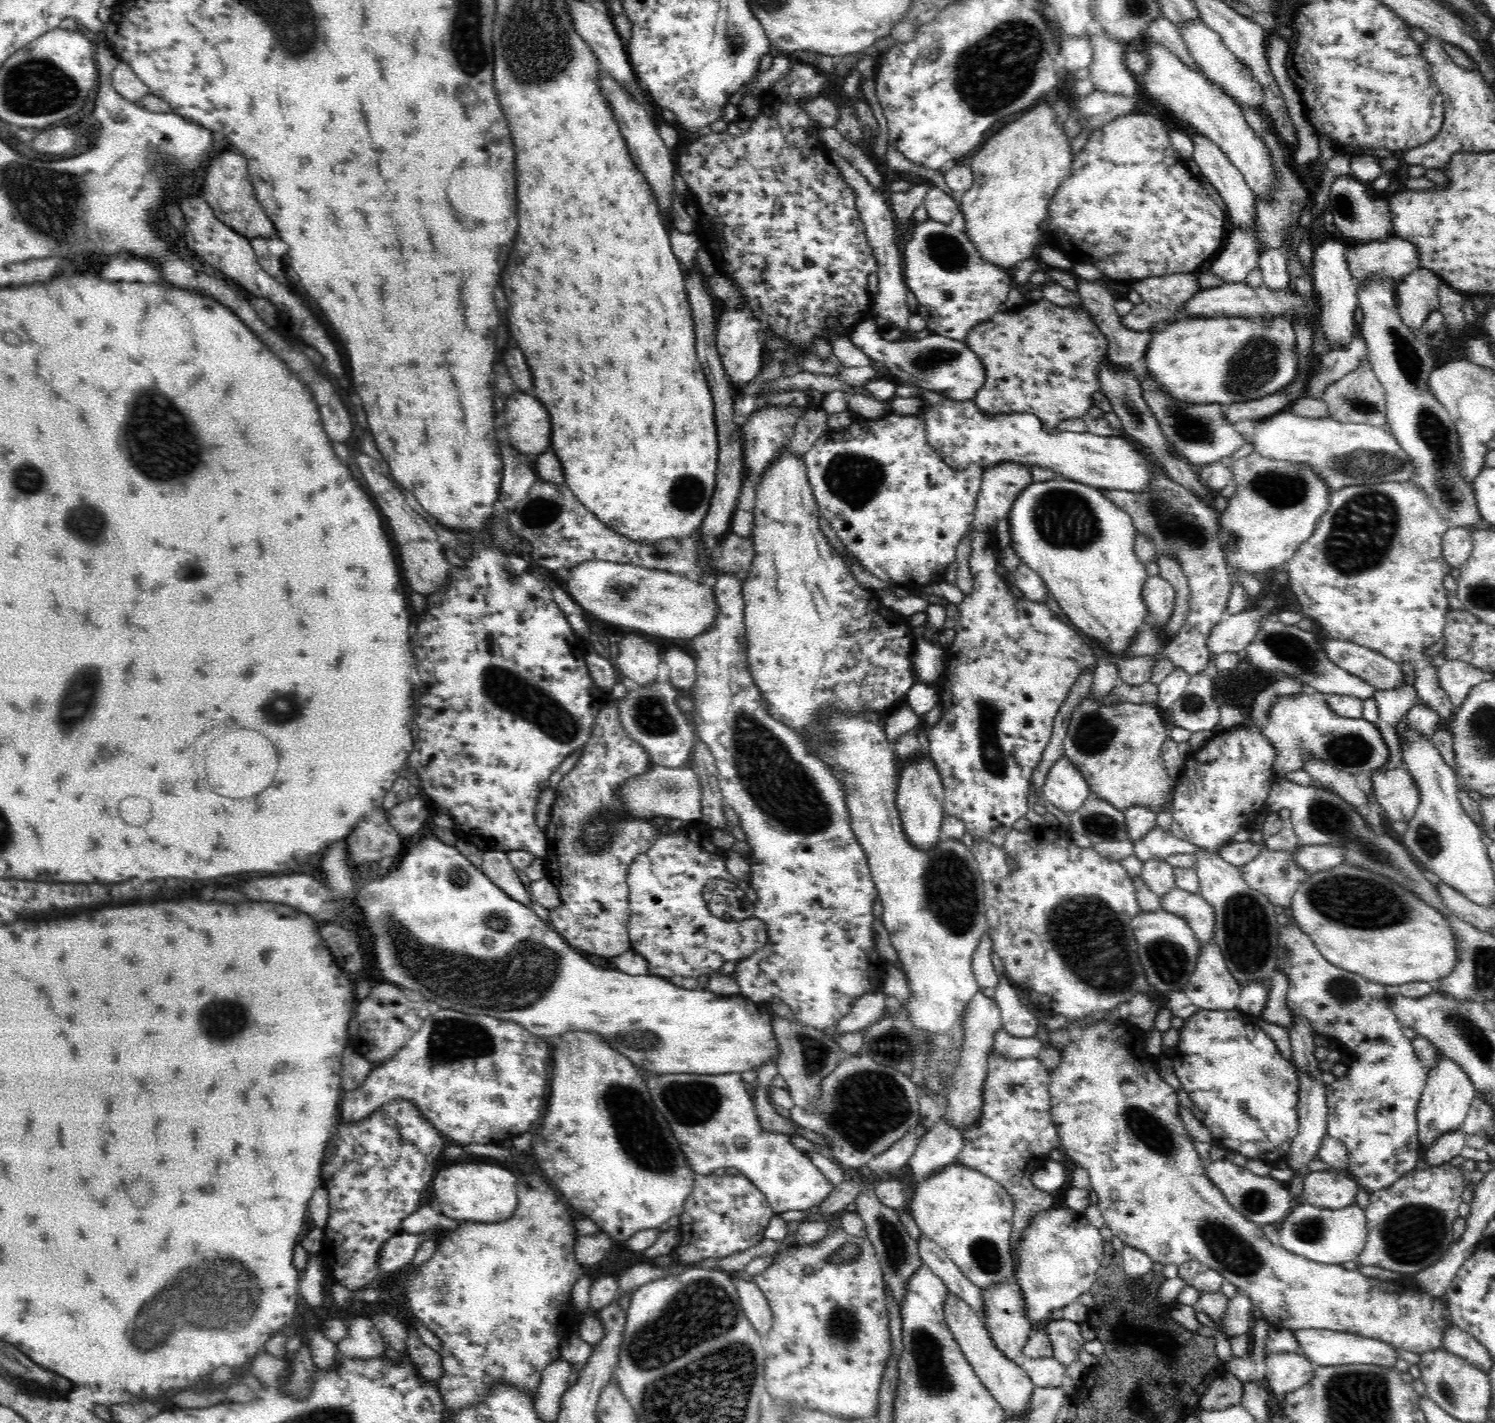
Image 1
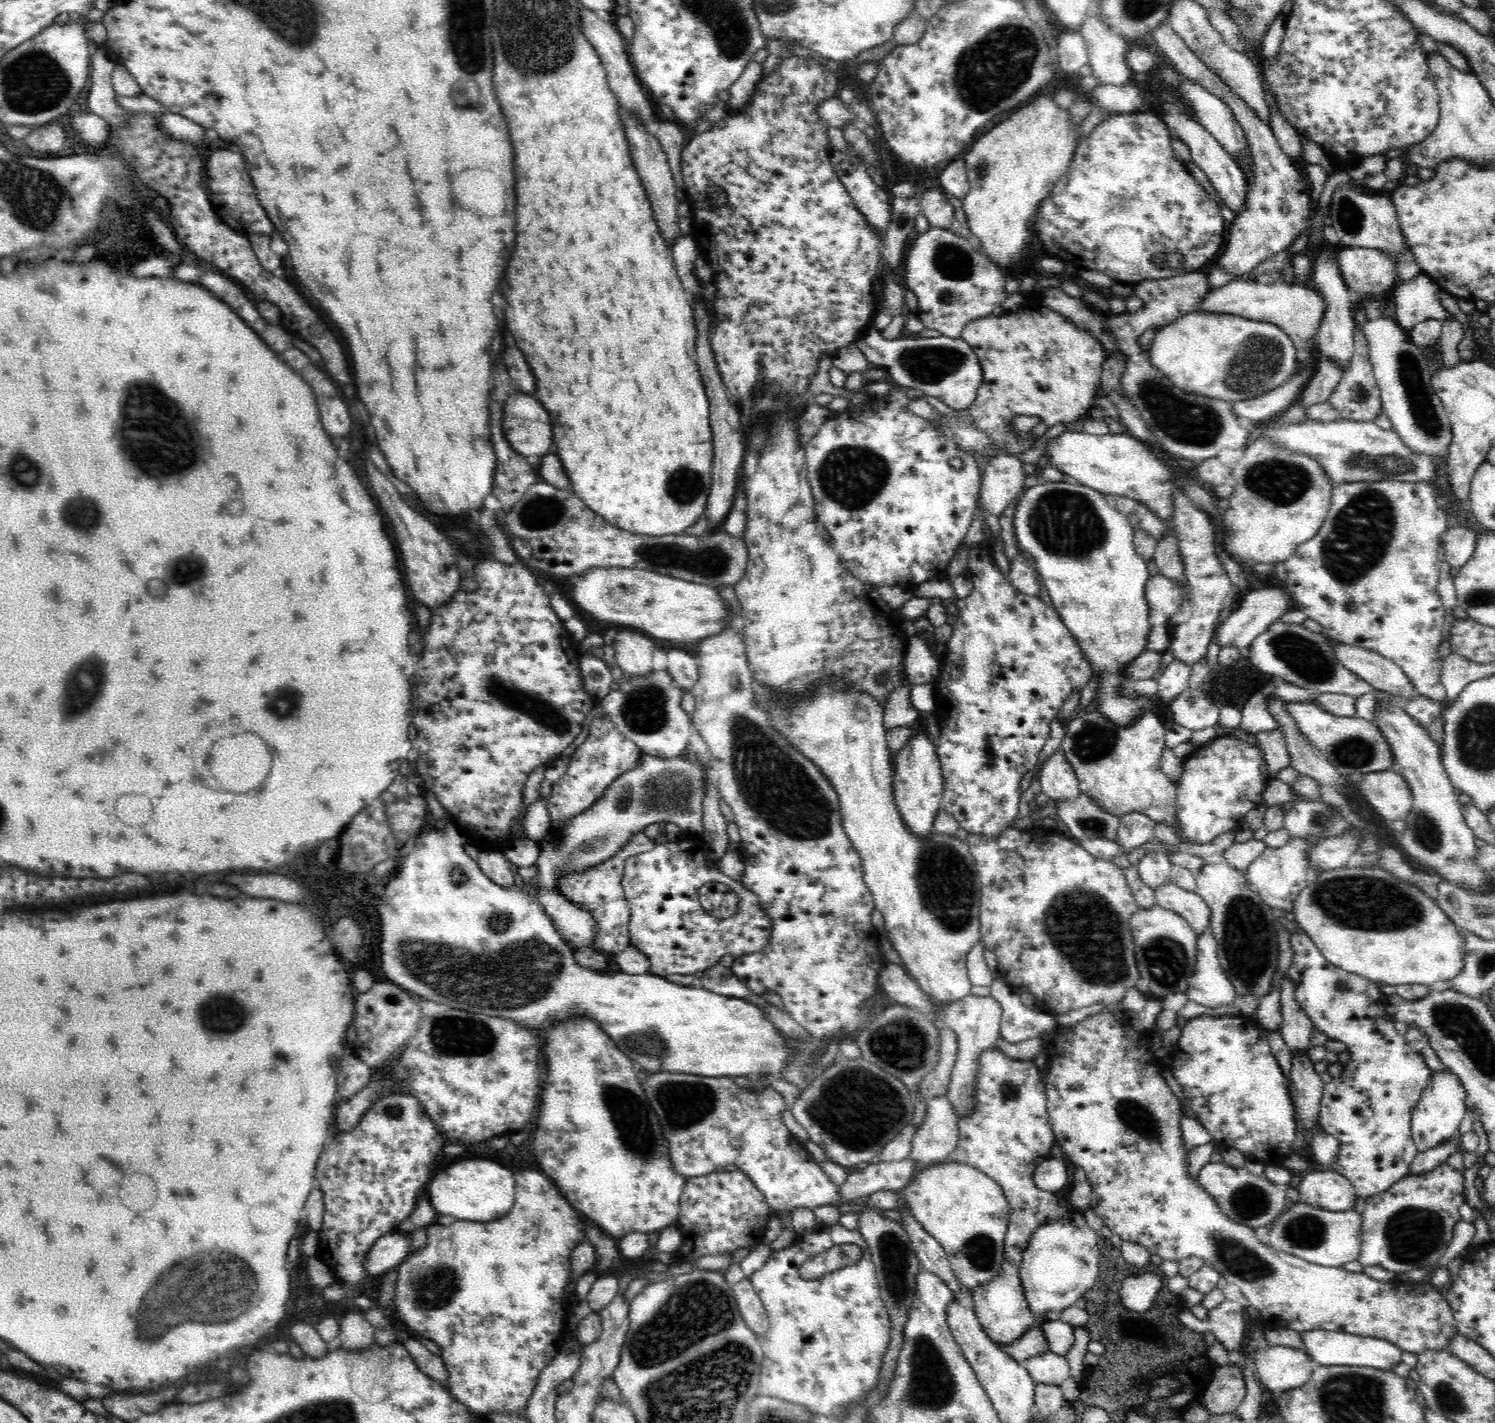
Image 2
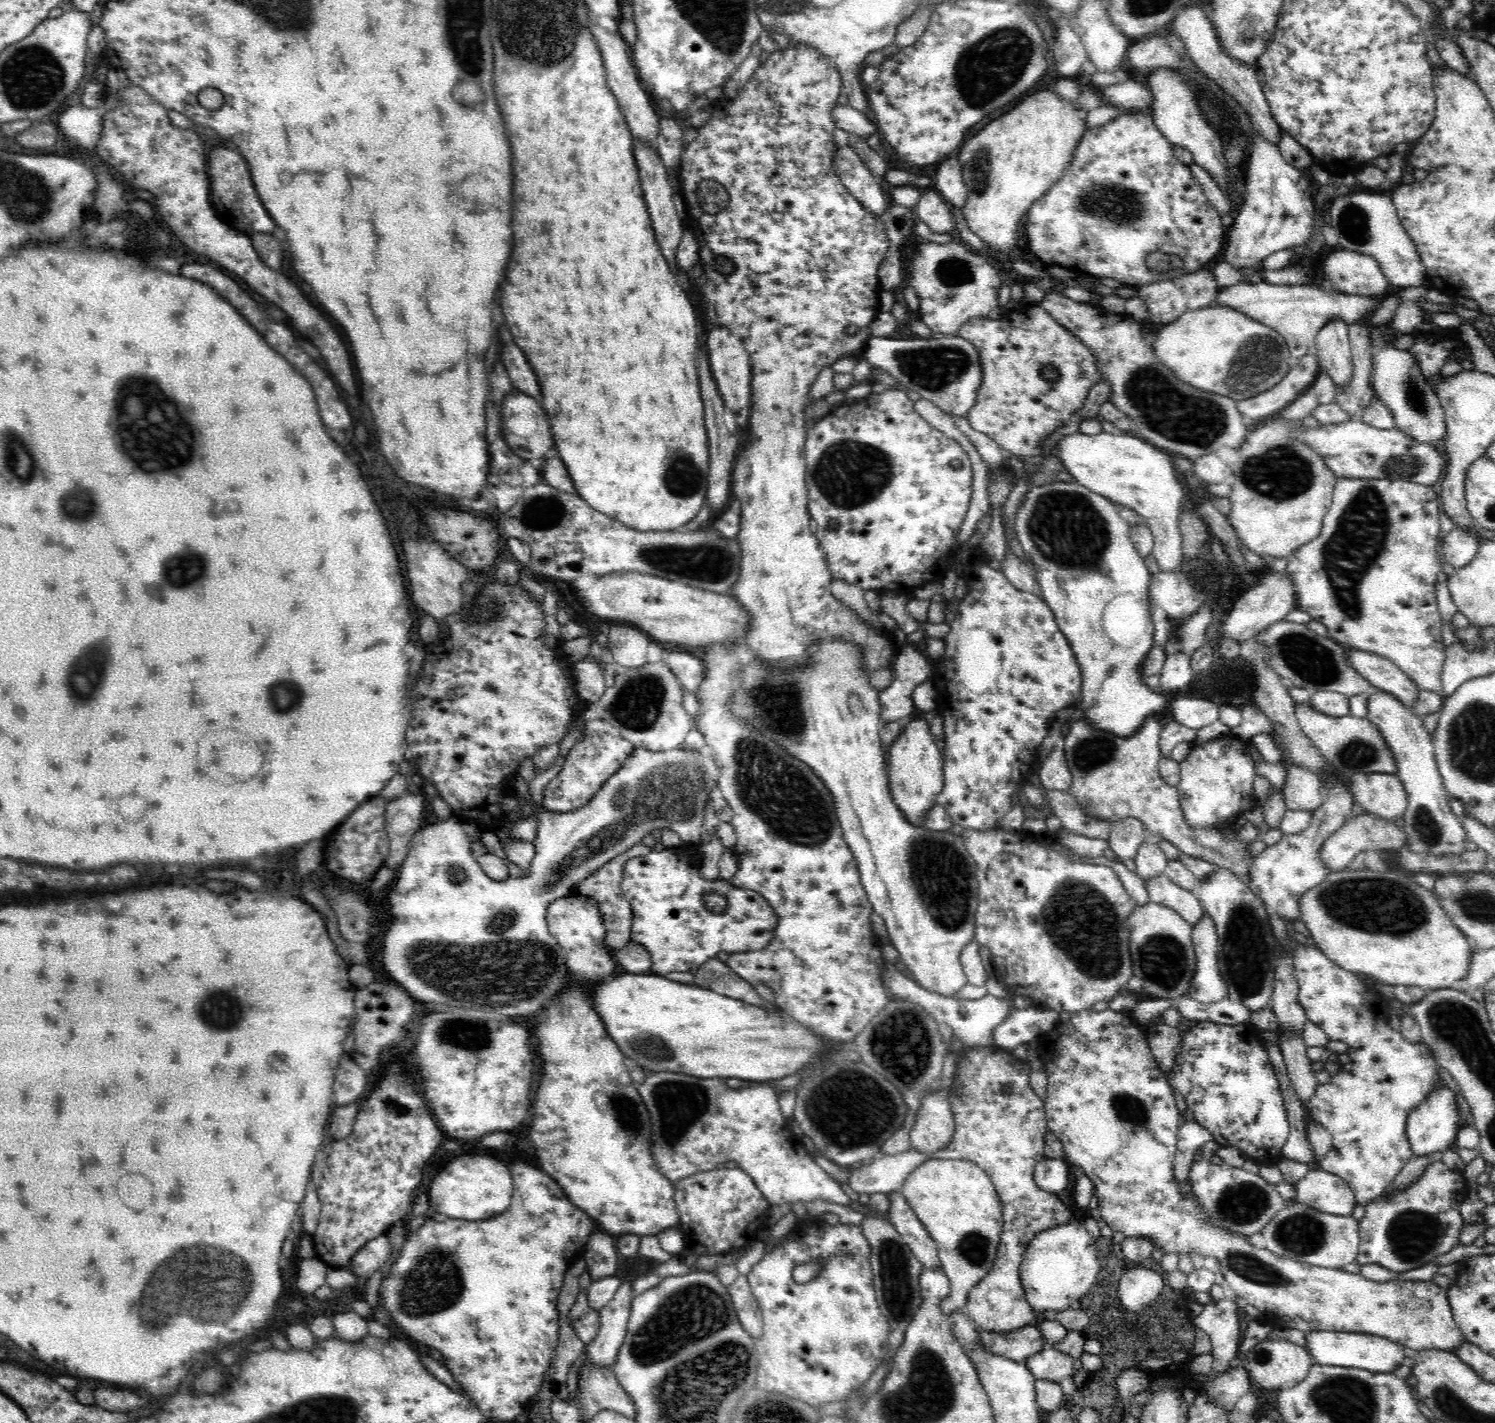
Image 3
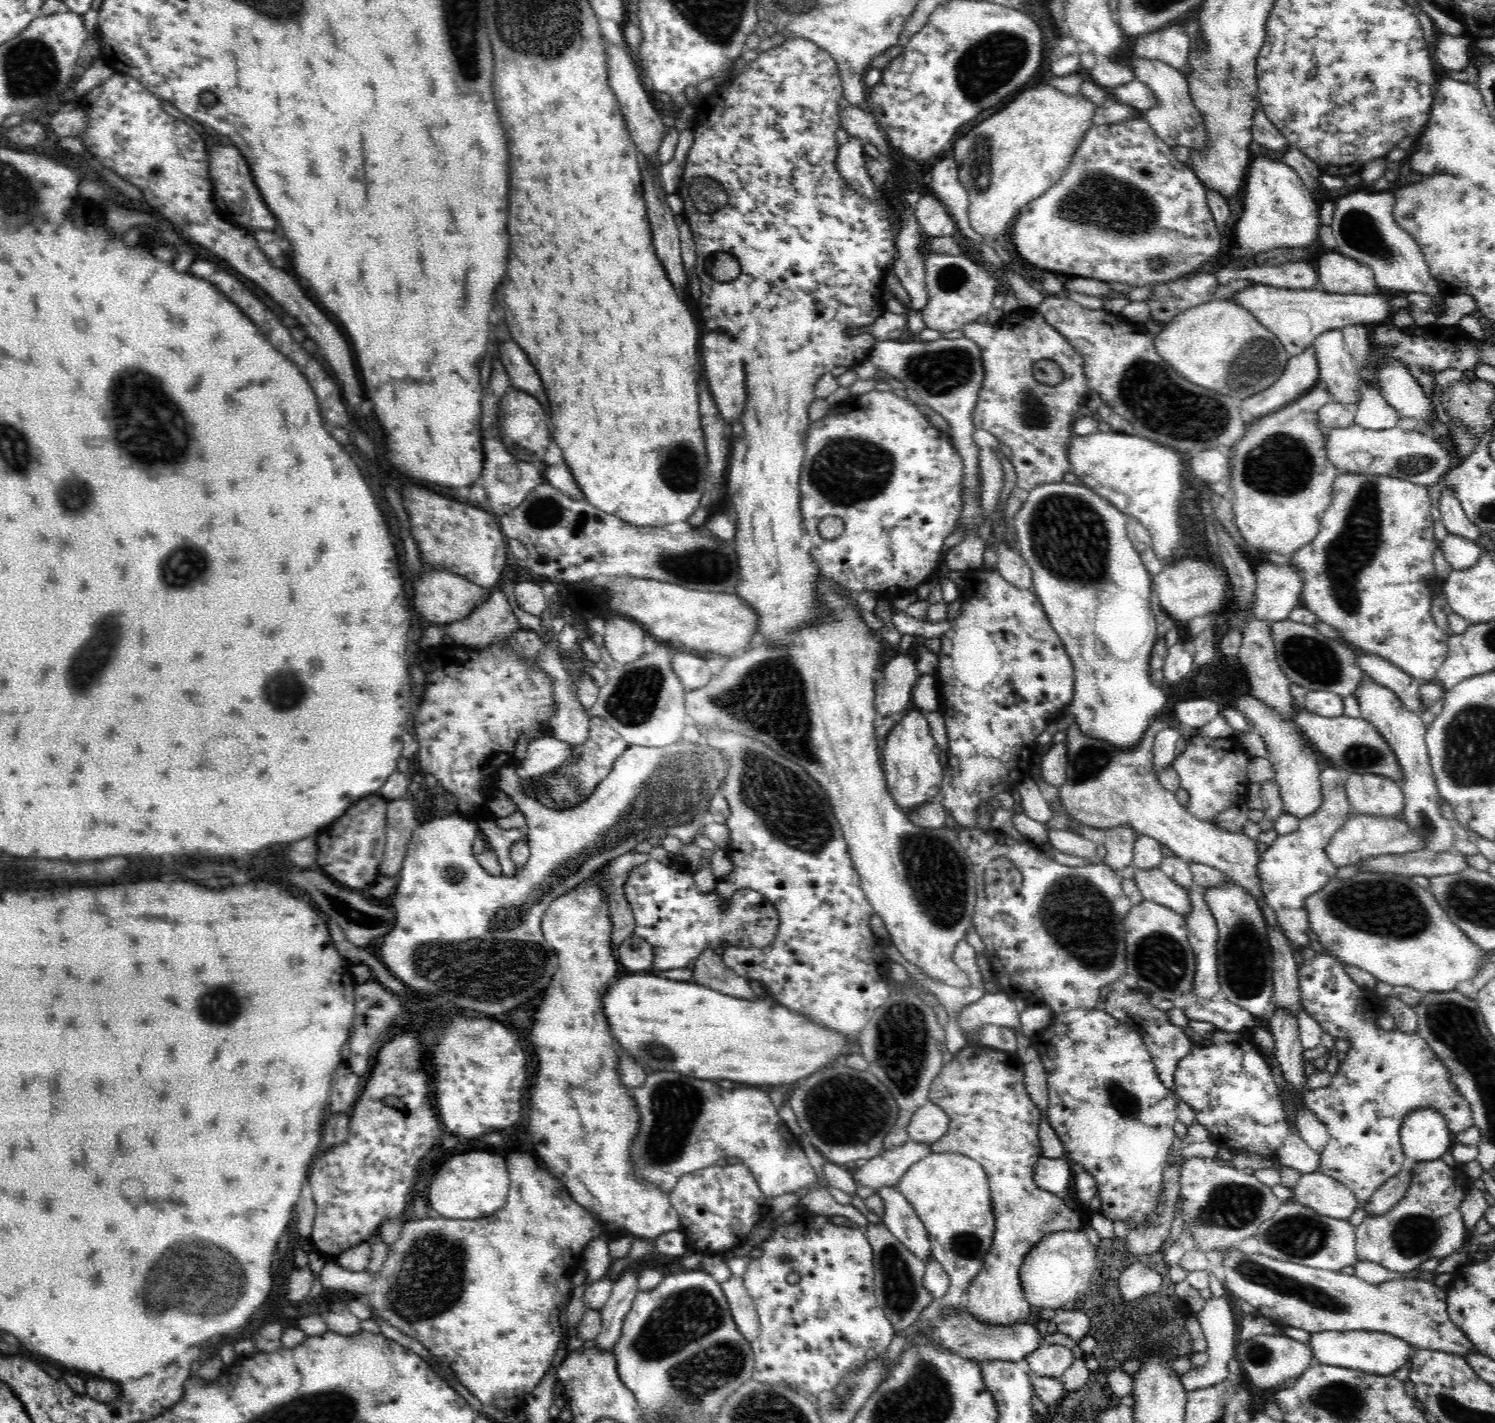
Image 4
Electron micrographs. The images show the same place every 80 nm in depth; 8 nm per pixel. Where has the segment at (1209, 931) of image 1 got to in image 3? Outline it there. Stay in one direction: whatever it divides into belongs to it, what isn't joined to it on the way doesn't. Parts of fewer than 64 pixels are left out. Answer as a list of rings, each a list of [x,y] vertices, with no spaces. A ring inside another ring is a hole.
[[[1165,873],[1146,880],[1146,889],[1148,889],[1150,902],[1178,912],[1193,927],[1205,914],[1196,891],[1189,891],[1174,884],[1174,881],[1170,880]]]

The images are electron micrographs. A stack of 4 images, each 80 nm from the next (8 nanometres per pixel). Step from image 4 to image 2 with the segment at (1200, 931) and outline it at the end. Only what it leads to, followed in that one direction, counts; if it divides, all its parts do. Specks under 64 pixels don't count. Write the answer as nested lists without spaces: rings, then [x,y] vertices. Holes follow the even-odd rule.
[[[1211,929],[1197,936],[1197,961],[1186,992],[1189,1000],[1207,1008],[1220,1008],[1237,998],[1234,984],[1220,964],[1217,946]]]

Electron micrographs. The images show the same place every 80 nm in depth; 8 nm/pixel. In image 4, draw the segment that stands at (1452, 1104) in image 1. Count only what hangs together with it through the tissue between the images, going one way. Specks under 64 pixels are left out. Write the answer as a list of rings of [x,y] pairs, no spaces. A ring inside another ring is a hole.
[[[1435,1108],[1414,1109],[1403,1120],[1400,1137],[1408,1164],[1438,1160],[1454,1143],[1445,1114]]]

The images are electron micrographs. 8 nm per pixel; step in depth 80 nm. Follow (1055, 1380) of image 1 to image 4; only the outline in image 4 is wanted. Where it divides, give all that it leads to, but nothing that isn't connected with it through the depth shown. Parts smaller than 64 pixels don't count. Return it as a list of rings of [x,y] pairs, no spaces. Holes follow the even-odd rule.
[[[1041,1344],[1026,1356],[1030,1370],[1036,1376],[1061,1379],[1072,1366],[1076,1355],[1073,1349],[1068,1349],[1063,1345]]]

